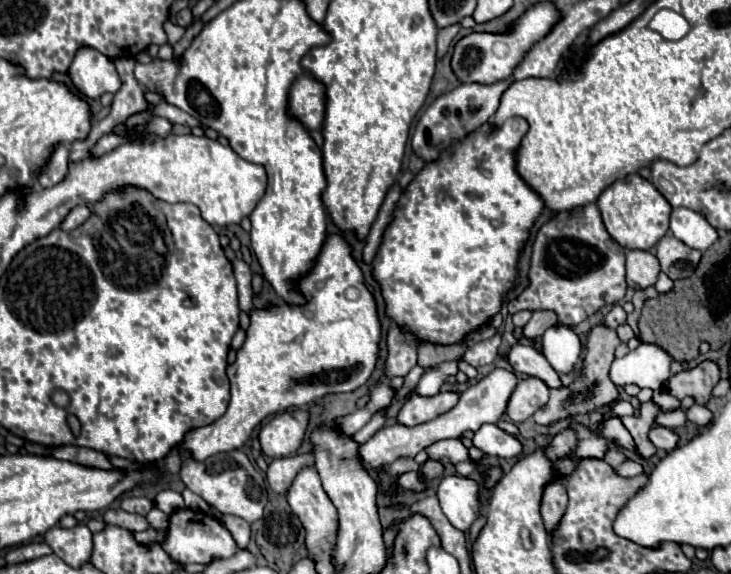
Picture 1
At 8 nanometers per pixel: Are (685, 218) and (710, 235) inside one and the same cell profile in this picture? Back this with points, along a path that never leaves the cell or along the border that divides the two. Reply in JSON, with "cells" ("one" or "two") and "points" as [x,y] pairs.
{"cells":"one","points":[[690,214]]}

